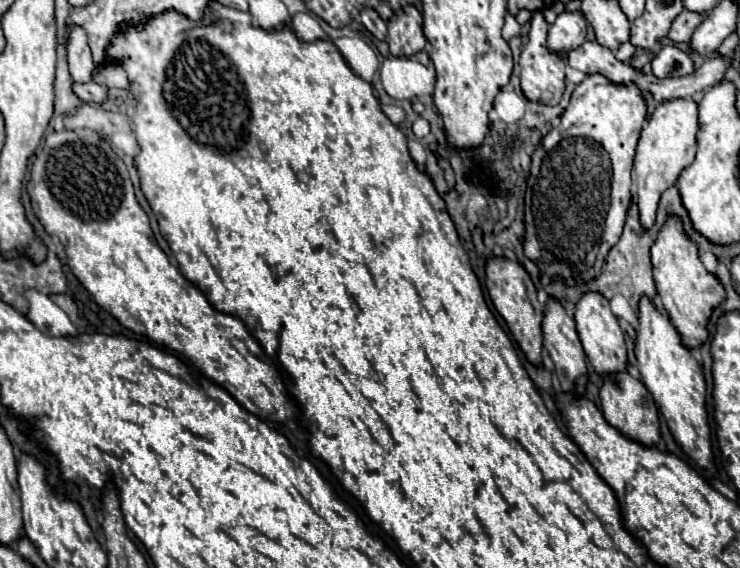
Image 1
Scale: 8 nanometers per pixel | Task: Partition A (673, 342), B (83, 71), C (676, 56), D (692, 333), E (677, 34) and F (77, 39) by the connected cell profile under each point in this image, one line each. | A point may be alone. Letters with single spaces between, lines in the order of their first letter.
A
B F
C
D
E

